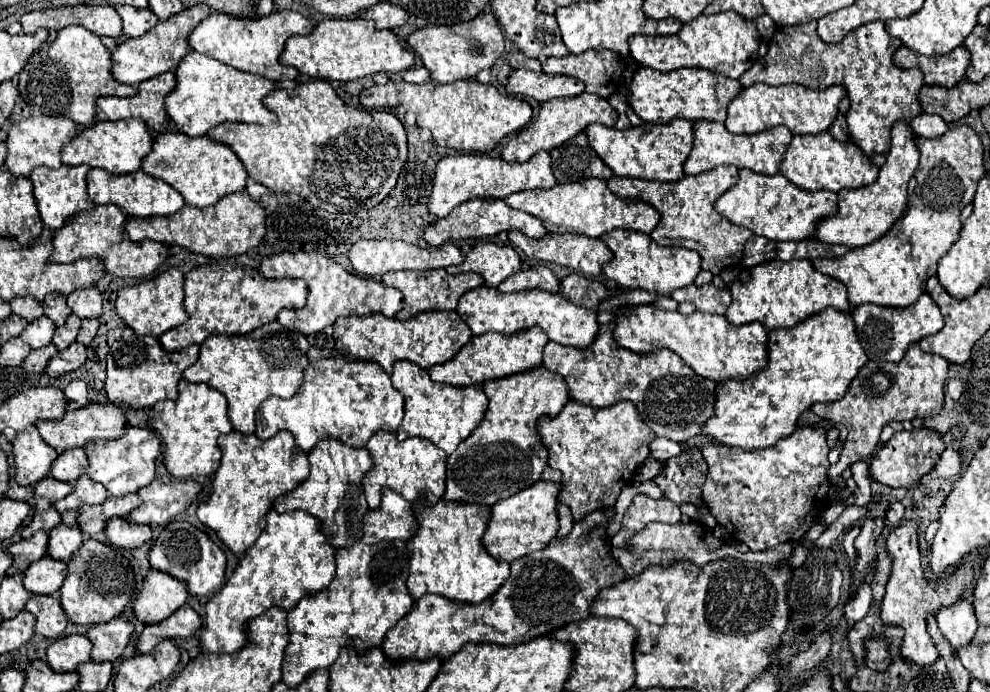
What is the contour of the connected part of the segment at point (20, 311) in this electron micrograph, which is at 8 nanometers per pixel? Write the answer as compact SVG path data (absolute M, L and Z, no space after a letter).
M27 296L27 298L15 298L9 304L13 308L13 314L25 318L27 322L33 322L33 320L37 320L37 318L43 316L43 304L37 302L37 300L33 300L31 296Z

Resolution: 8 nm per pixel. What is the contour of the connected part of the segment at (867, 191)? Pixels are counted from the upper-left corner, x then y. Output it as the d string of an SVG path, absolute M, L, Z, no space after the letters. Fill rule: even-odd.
M899 120L891 128L891 148L887 152L887 162L879 170L879 178L873 184L861 186L861 188L845 188L839 196L839 212L831 218L825 218L817 226L815 238L827 244L845 244L849 248L867 246L875 240L879 240L893 222L905 212L907 208L907 184L913 178L917 166L919 166L919 148L915 144L917 134L913 128Z

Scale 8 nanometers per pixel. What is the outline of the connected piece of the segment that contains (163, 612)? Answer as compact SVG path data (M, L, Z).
M151 570L133 604L133 610L143 624L163 622L185 604L187 596L189 592L185 592L185 584L181 584L181 580L173 580L173 576L159 570Z

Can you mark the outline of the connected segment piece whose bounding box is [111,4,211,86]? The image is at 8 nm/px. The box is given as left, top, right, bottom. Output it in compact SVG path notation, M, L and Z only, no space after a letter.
M195 4L193 8L187 8L187 12L179 12L175 16L171 16L169 20L165 22L159 22L153 30L149 30L147 34L139 36L139 38L129 38L125 40L121 46L117 46L113 52L111 52L111 58L113 58L113 76L119 80L119 82L125 82L125 84L131 84L131 86L137 86L149 78L155 78L163 72L169 72L169 70L175 70L177 64L183 60L185 54L189 54L189 44L187 44L187 38L189 34L197 28L197 24L207 18L211 14L211 8L205 6L205 4Z

